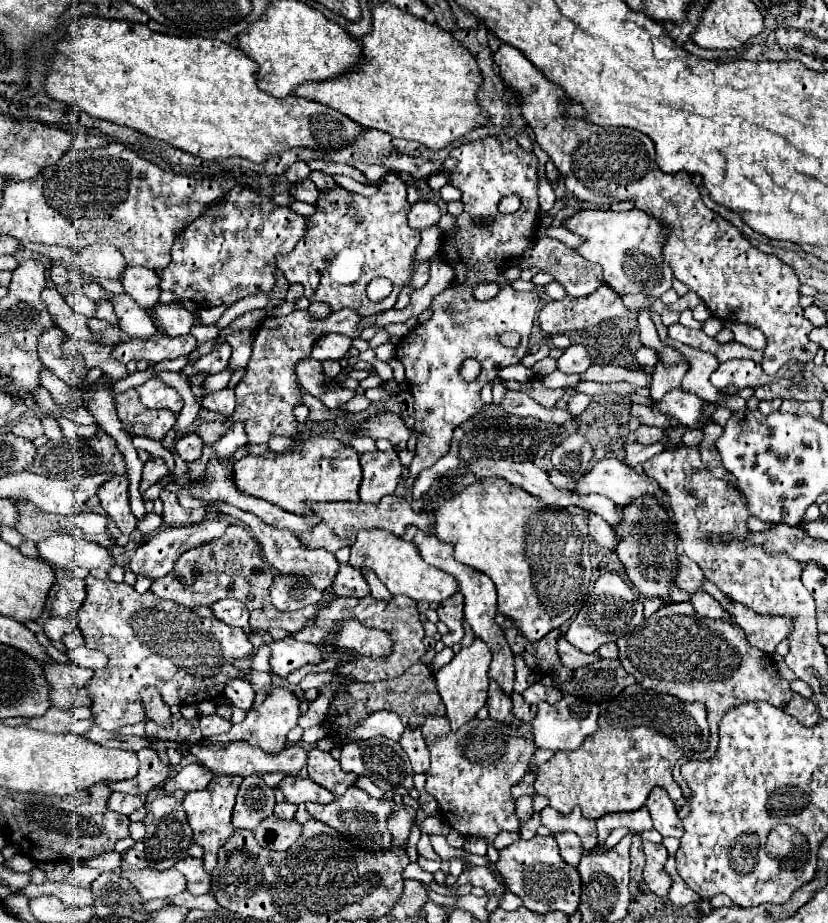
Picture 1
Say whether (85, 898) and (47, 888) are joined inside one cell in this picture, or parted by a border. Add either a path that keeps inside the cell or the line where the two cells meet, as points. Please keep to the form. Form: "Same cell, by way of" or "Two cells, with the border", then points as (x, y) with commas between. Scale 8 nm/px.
Same cell, by way of (66, 895)

